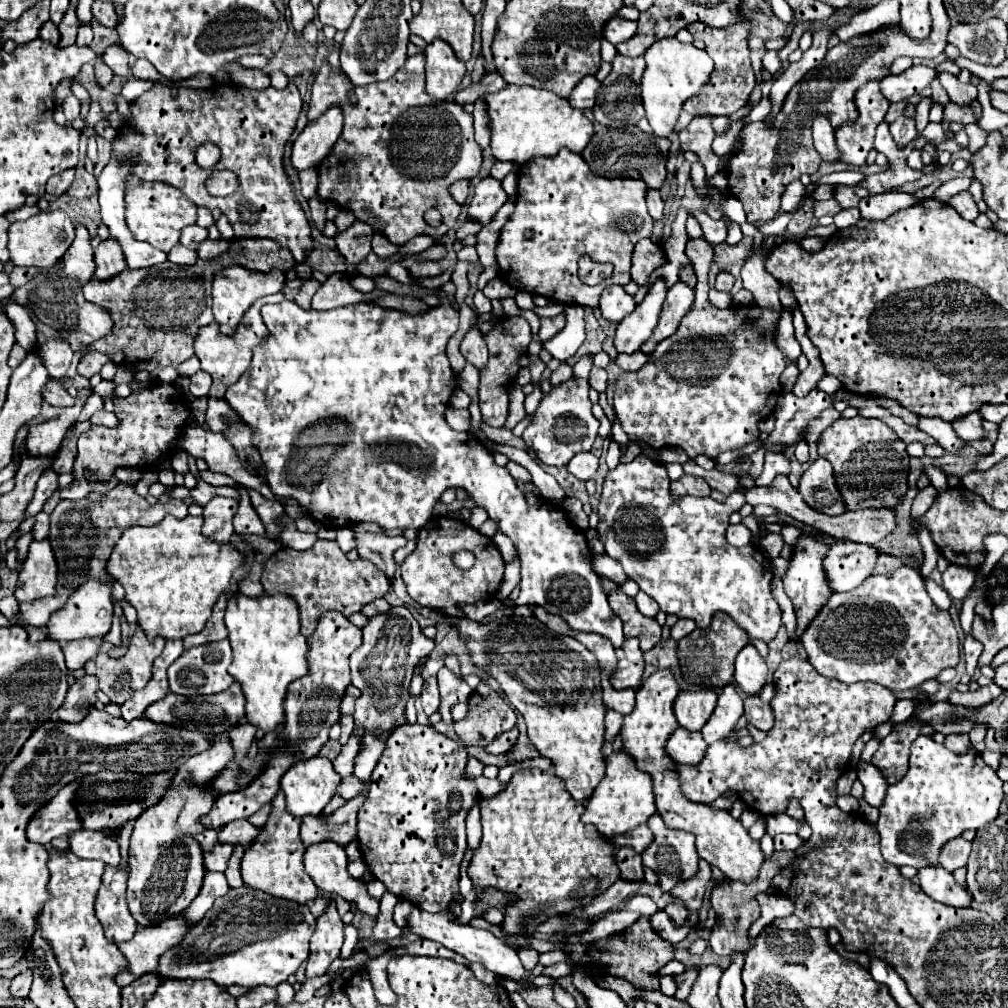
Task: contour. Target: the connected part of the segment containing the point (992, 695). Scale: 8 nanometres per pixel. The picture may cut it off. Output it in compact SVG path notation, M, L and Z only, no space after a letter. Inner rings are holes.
M995 683L981 687L977 691L969 691L969 693L959 693L959 691L951 691L951 695L947 697L947 701L951 705L963 705L963 707L981 707L991 703L993 699L997 699L1003 693L1001 687L997 687Z

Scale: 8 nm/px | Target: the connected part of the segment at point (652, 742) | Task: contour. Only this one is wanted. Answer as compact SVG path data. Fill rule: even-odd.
M657 671L639 687L637 705L629 715L625 715L623 729L621 729L625 753L633 757L637 769L651 775L657 813L663 817L665 825L669 829L691 831L697 837L697 855L705 859L709 865L717 867L727 879L751 883L757 879L759 867L763 863L759 841L751 839L747 829L739 821L735 821L729 815L729 811L721 811L721 809L715 809L713 805L701 805L685 799L677 781L675 763L665 753L667 739L679 727L677 719L673 717L673 701L677 693L679 693L679 687L671 671Z

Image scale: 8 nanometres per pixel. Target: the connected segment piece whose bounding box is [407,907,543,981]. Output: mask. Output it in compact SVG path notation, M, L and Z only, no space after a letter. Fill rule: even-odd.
M413 909L407 917L407 927L411 929L411 933L423 937L423 939L429 939L429 941L437 941L441 945L445 945L447 949L463 955L467 961L471 963L481 963L483 967L487 967L489 971L501 975L501 977L513 977L515 981L519 979L534 979L541 976L543 973L543 967L537 965L531 973L527 973L517 957L517 951L509 945L505 945L501 939L497 939L491 931L485 931L485 929L475 929L471 925L461 925L451 911L441 911L441 913L425 913L423 909Z

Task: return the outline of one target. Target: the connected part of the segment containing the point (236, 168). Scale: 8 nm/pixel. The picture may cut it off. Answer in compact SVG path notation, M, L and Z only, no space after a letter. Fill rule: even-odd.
M233 83L229 85L213 85L211 89L171 89L165 85L155 85L151 91L143 93L139 99L135 99L129 105L131 119L123 121L119 129L117 141L113 141L113 153L119 161L131 159L133 161L133 175L137 175L143 181L161 181L167 185L173 185L181 189L189 201L193 201L197 207L219 207L223 215L227 215L235 237L269 237L275 243L289 247L293 257L303 263L305 255L311 251L313 239L311 235L311 225L305 219L305 213L301 205L295 199L293 187L283 171L283 151L285 143L289 141L295 121L301 113L301 95L299 89L289 83L285 89L245 89L237 87ZM203 143L215 143L221 149L221 159L213 169L229 169L237 175L239 179L239 189L227 197L211 197L205 189L205 179L211 175L213 169L201 169L195 163L195 149Z

